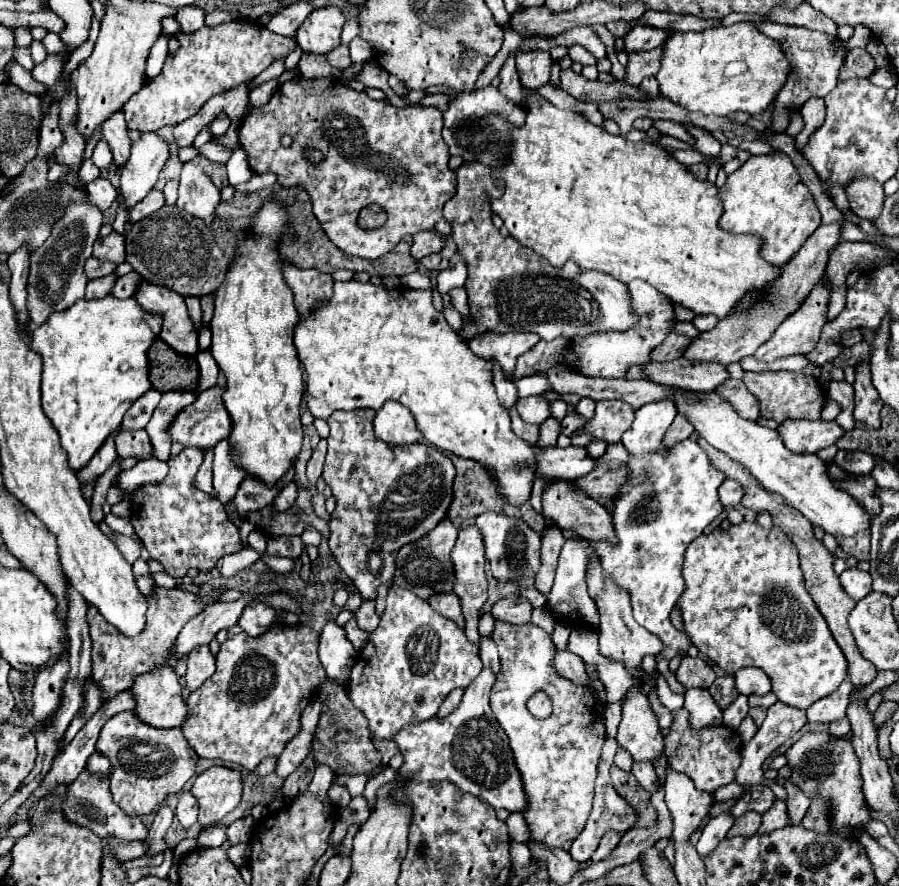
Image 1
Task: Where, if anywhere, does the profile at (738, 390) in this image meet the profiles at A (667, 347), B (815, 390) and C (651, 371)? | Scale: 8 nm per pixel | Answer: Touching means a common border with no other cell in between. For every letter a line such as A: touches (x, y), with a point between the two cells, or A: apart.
A: apart
B: touches (752, 395)
C: touches (721, 384)

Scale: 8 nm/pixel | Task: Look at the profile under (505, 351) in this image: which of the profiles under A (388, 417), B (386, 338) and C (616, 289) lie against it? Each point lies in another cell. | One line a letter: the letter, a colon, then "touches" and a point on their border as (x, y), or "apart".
A: apart
B: touches (476, 355)
C: touches (504, 332)

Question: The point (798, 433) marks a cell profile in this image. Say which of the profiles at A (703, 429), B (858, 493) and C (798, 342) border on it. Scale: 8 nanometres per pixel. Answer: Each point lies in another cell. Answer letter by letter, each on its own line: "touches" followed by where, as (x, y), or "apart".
A: touches (789, 449)
B: apart
C: apart

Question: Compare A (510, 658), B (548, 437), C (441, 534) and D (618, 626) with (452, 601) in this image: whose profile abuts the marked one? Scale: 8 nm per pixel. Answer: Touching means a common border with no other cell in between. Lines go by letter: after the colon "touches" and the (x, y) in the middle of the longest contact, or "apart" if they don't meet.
A: apart
B: apart
C: touches (439, 593)
D: apart

